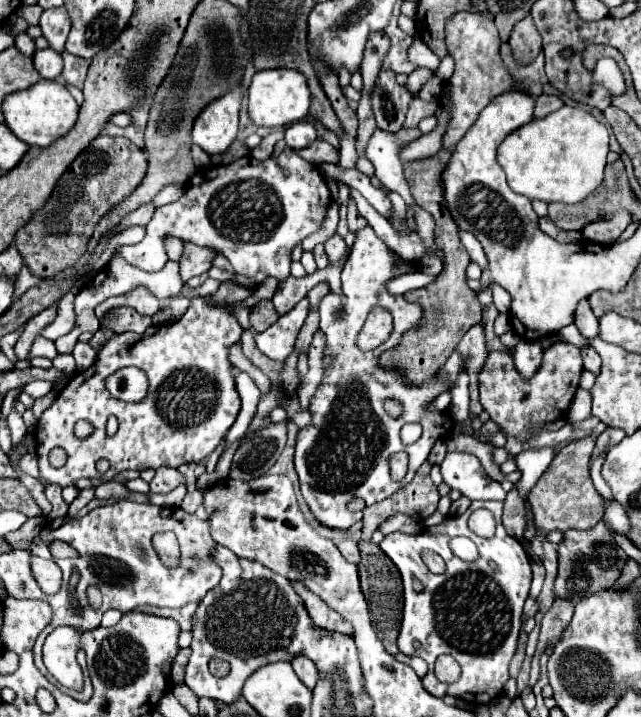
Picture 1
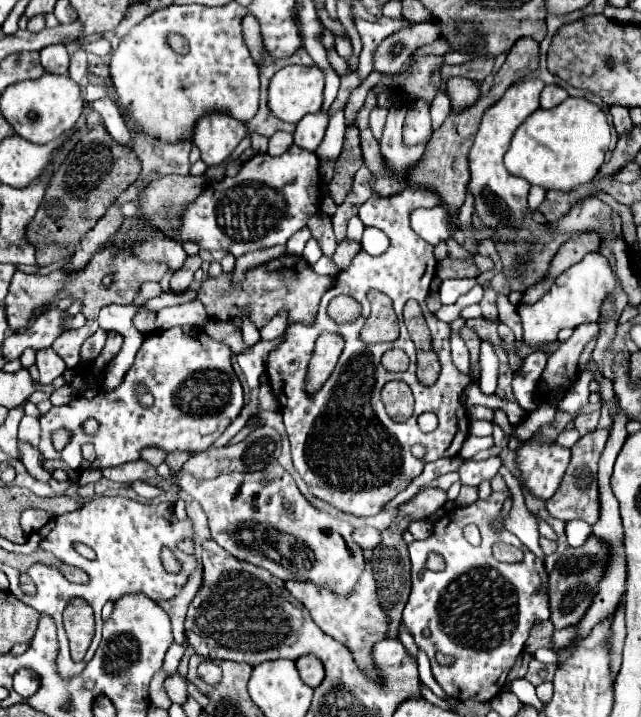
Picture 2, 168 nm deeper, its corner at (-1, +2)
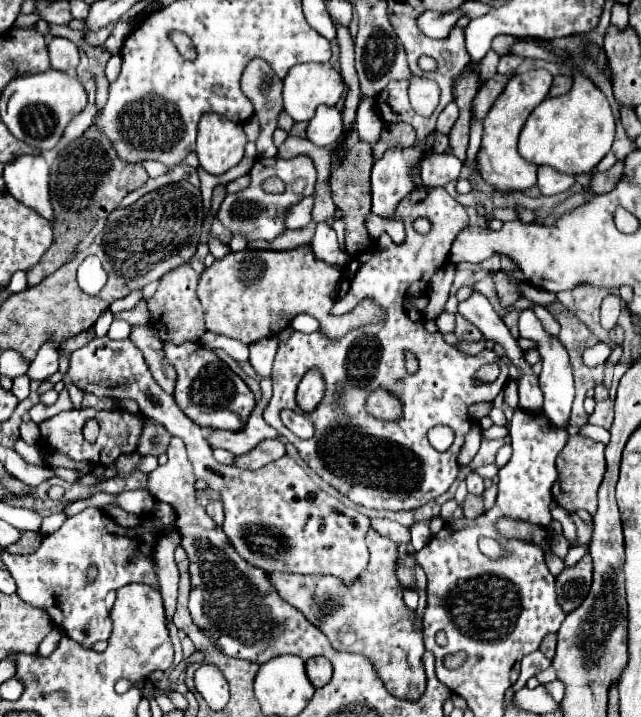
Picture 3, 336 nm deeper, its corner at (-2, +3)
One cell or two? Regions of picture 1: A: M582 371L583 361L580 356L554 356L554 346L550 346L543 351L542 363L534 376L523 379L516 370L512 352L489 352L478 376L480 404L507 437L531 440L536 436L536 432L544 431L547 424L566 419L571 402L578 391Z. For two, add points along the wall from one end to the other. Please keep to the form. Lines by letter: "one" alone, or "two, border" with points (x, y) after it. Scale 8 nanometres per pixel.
A: one

